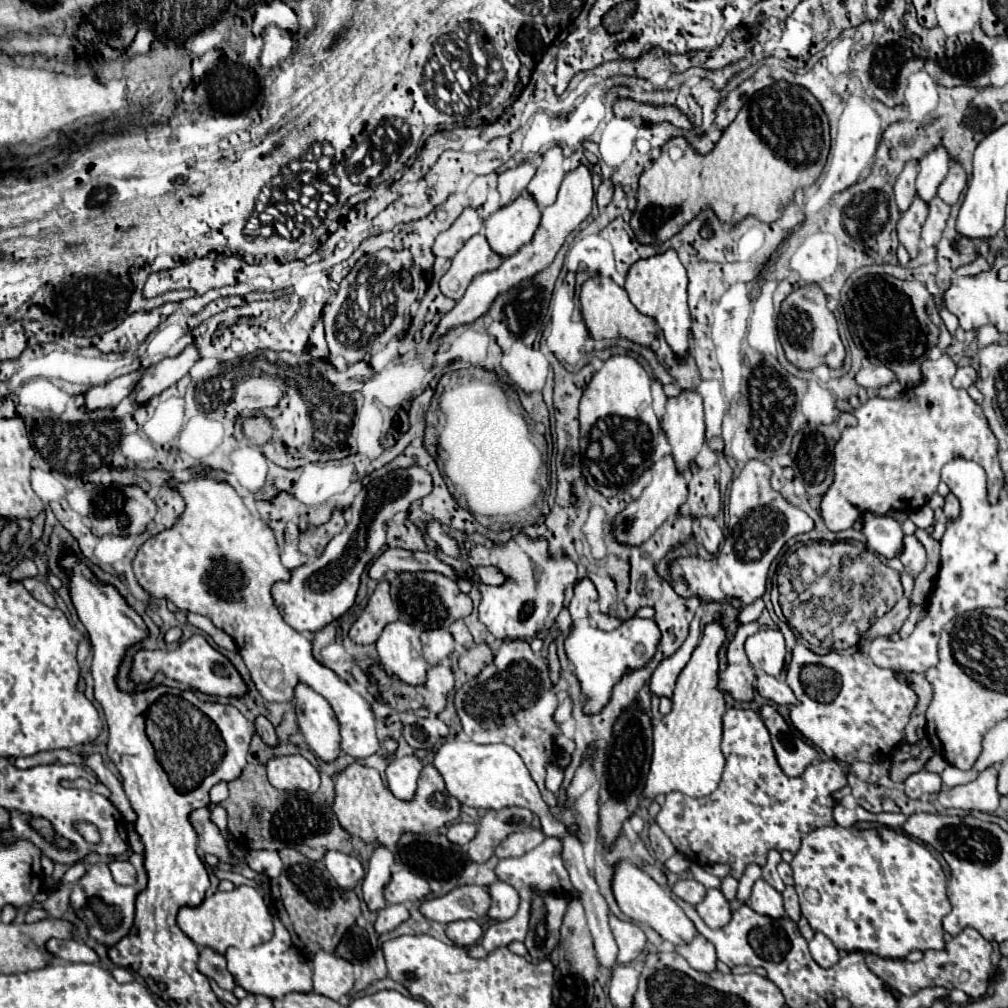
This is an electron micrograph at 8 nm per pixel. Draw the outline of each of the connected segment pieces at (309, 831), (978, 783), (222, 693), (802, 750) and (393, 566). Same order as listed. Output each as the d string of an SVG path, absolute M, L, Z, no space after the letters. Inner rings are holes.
M258 735L252 737L248 761L244 771L238 779L228 783L228 799L224 799L220 805L228 813L228 833L230 837L244 849L270 849L280 851L284 847L296 849L302 855L306 855L312 861L324 859L328 851L340 851L340 853L352 853L352 835L344 831L332 811L334 803L334 781L326 775L326 781L322 783L320 791L306 793L306 791L278 791L274 789L266 779L266 763L276 753L276 749L270 749L262 743ZM260 805L262 817L254 817L252 807Z
M988 767L972 783L940 791L938 801L946 809L952 807L952 809L964 809L964 811L994 813L998 809L996 777L998 777L996 767Z
M192 635L190 639L182 641L176 649L138 649L132 657L132 667L130 667L130 681L140 685L140 683L150 683L156 673L164 673L168 679L174 679L178 683L188 685L190 689L196 689L204 695L218 695L218 697L242 697L248 695L248 685L242 681L240 673L236 667L220 653L216 651L202 635Z
M764 705L760 709L760 719L770 731L782 771L788 777L800 777L804 769L818 757L818 751L788 727L784 717L772 705Z
M388 549L384 551L378 559L374 559L370 567L370 577L380 581L388 571L434 571L442 573L450 579L460 579L460 573L440 561L434 553L430 551L406 551L406 549Z

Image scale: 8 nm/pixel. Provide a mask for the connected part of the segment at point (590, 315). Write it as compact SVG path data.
M596 275L582 285L580 311L582 311L582 319L584 319L592 339L622 337L622 339L628 339L632 343L644 345L644 347L650 347L650 343L656 339L654 319L638 313L636 307L632 305L632 301L628 299L628 293L622 287L618 287L610 277Z

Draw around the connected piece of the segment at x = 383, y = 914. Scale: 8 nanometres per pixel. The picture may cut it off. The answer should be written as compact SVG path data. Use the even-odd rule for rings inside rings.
M386 905L378 911L378 919L374 923L374 929L382 935L392 929L396 929L400 923L404 923L410 917L408 909L404 905Z

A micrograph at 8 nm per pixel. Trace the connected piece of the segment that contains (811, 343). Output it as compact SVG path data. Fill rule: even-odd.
M804 285L792 291L778 313L778 337L786 359L804 371L818 365L828 365L830 369L840 369L844 363L844 345L838 335L838 325L832 311L826 307L826 295L818 285Z

